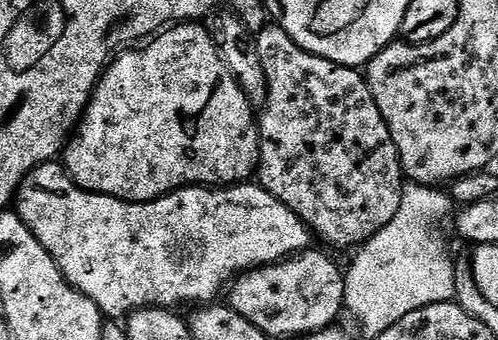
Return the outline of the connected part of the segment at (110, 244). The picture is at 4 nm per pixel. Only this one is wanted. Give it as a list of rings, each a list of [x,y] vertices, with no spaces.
[[[61,163],[41,164],[24,178],[16,197],[18,217],[36,234],[77,292],[96,302],[103,317],[118,322],[141,308],[177,309],[177,304],[213,305],[222,291],[243,272],[288,260],[311,247],[312,233],[306,223],[284,202],[272,198],[254,182],[233,186],[179,188],[147,204],[130,204],[120,198],[81,188]]]

